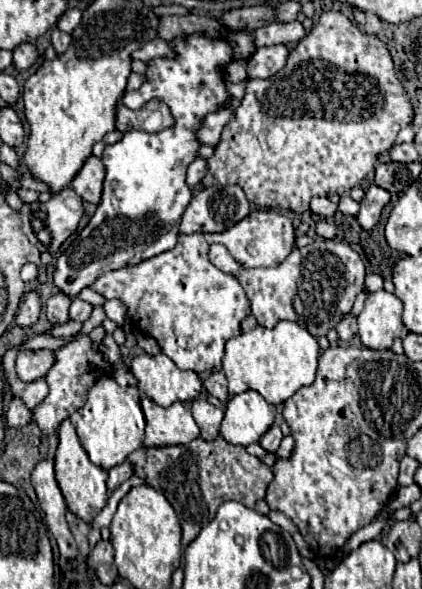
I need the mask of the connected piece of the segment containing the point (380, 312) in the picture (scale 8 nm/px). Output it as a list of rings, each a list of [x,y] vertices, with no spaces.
[[[384,289],[368,293],[366,305],[358,315],[358,335],[362,343],[376,351],[390,349],[402,329],[402,301]]]

